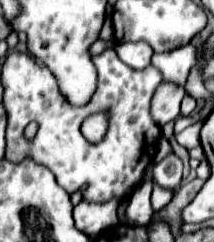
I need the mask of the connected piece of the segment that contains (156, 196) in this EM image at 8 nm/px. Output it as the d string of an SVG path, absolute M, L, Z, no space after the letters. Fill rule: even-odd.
M154 184L154 192L152 192L152 208L154 208L154 212L164 208L170 200L172 200L172 194L168 190L162 190L160 186Z

